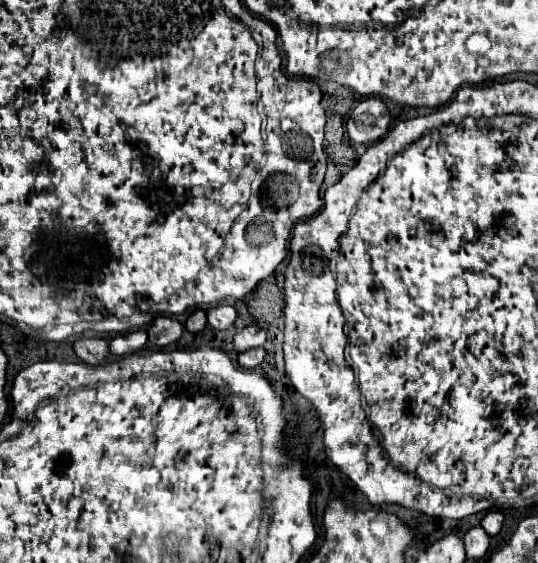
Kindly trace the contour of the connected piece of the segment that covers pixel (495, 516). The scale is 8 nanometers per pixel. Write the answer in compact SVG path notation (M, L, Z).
M492 510L480 520L480 526L486 530L488 536L496 536L500 532L500 528L502 528L502 520L504 520L504 516L500 512Z

